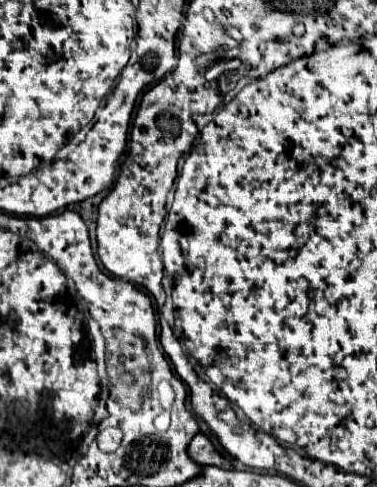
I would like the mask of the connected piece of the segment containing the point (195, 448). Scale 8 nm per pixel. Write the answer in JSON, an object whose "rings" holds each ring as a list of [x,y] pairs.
{"rings":[[[198,432],[190,446],[188,446],[188,456],[198,462],[200,466],[218,466],[218,468],[232,468],[232,464],[214,448],[214,444],[202,434]]]}

